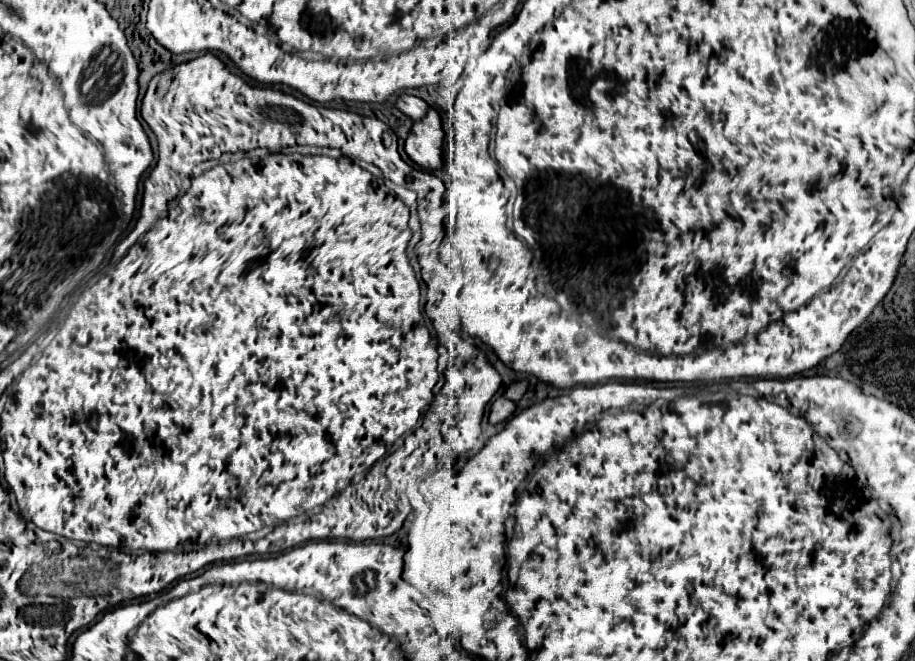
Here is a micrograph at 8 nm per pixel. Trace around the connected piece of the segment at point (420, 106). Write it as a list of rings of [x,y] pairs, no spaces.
[[[401,94],[397,100],[397,108],[413,120],[421,120],[425,116],[425,112],[429,110],[429,104],[413,94]]]

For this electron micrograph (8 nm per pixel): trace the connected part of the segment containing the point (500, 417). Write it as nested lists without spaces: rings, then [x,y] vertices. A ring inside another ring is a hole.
[[[499,396],[499,398],[491,404],[489,420],[491,420],[491,424],[505,422],[513,412],[515,412],[515,402],[509,400],[509,398],[505,398],[505,396]]]

